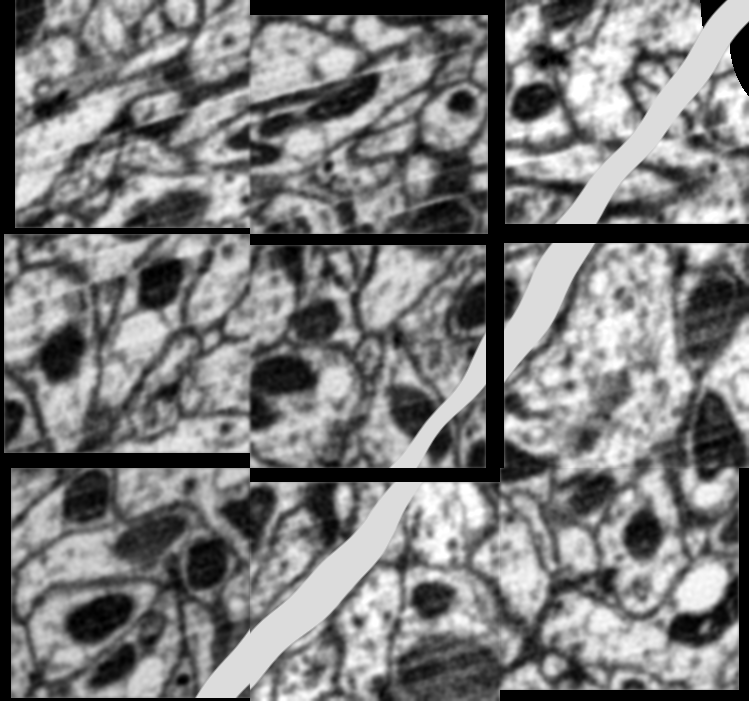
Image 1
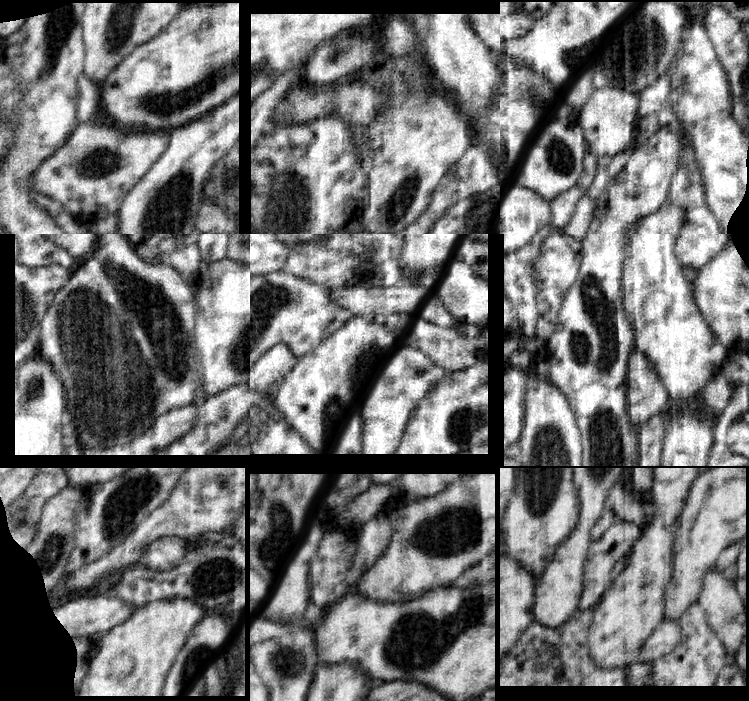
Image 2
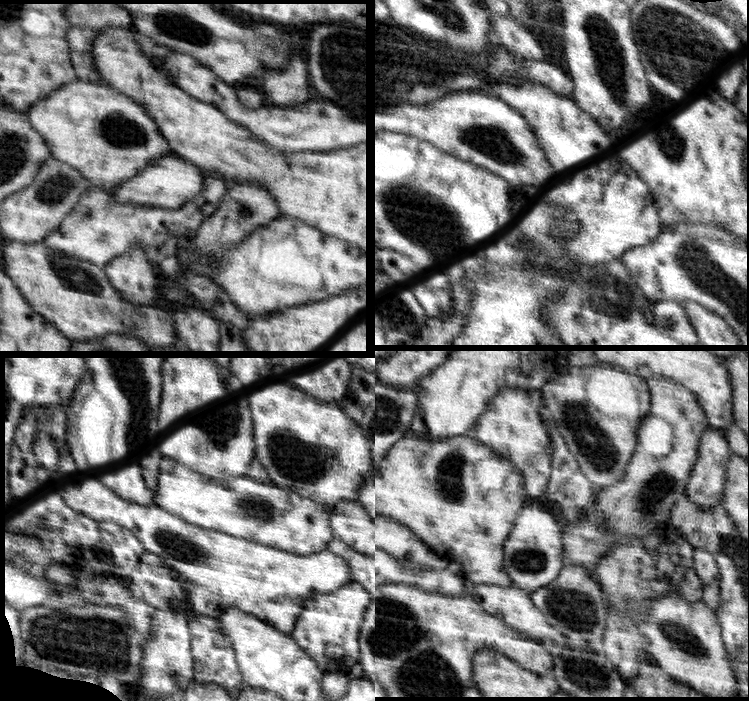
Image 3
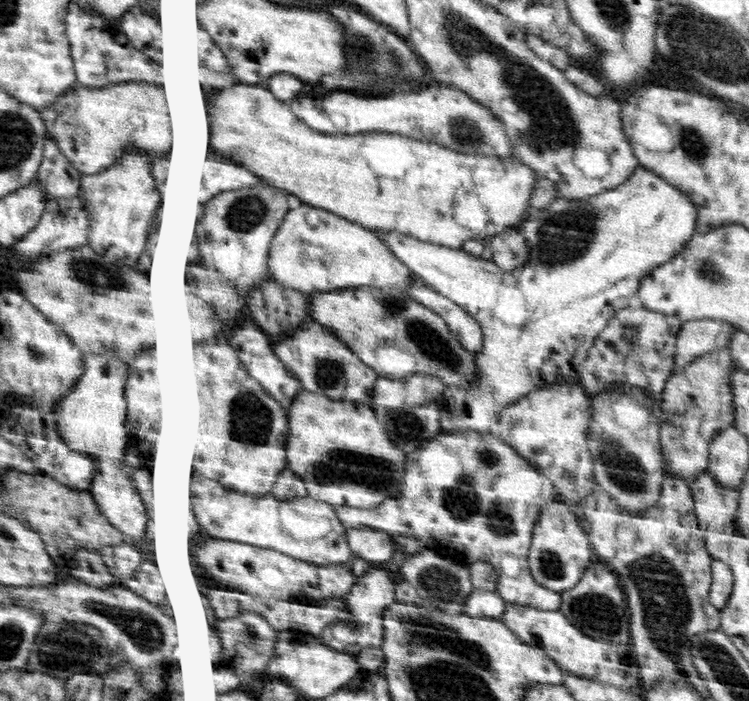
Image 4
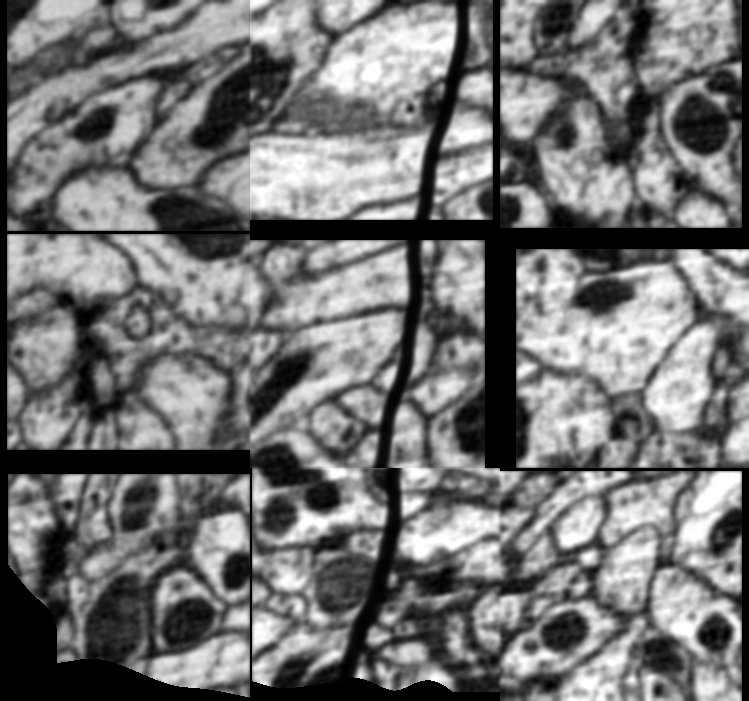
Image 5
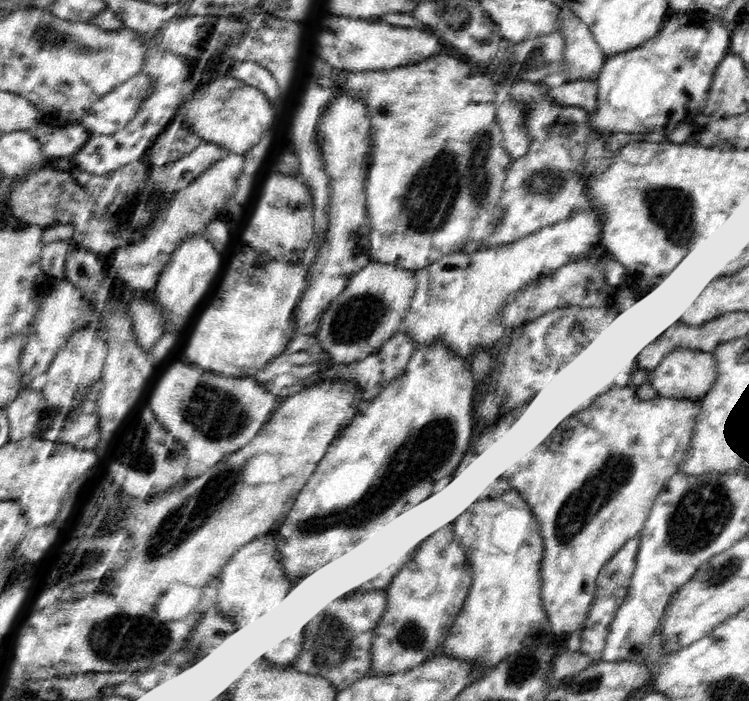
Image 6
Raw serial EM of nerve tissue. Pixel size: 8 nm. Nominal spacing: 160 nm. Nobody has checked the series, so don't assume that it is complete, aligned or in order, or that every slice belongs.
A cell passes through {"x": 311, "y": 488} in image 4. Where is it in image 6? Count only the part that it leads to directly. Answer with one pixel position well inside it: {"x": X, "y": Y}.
{"x": 253, "y": 320}

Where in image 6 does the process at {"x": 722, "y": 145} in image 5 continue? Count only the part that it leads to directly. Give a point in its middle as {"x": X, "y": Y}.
{"x": 667, "y": 81}

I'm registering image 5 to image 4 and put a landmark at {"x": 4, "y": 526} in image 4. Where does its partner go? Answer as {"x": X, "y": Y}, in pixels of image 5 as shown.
{"x": 716, "y": 526}

